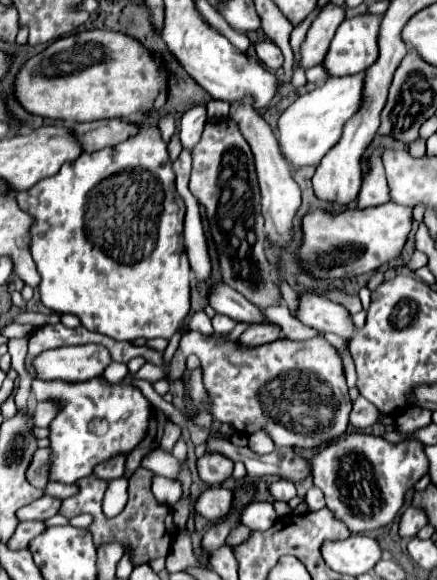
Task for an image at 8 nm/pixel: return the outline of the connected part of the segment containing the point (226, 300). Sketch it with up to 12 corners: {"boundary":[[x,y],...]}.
{"boundary":[[211,283],[207,299],[239,323],[265,323],[259,307],[225,283]]}

